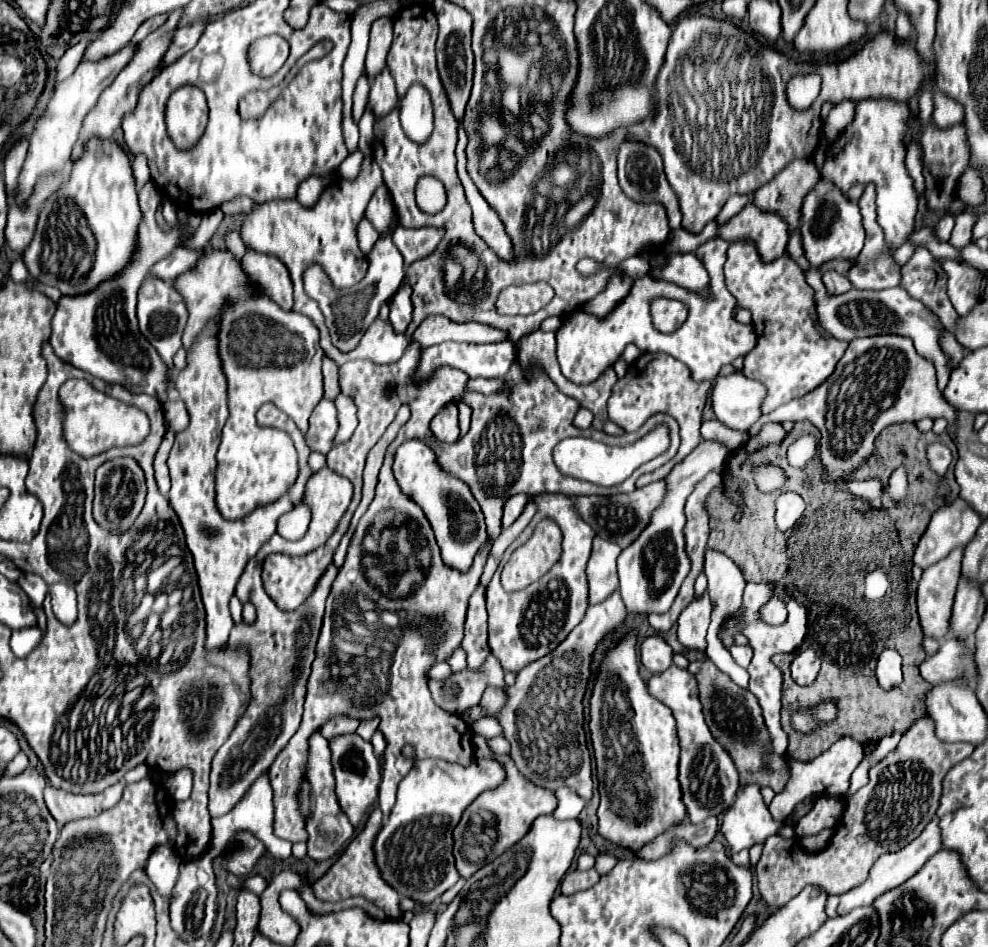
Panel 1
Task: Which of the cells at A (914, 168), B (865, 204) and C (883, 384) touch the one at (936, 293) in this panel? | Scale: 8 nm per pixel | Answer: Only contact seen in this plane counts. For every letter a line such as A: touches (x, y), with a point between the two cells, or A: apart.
A: apart
B: touches (900, 275)
C: apart

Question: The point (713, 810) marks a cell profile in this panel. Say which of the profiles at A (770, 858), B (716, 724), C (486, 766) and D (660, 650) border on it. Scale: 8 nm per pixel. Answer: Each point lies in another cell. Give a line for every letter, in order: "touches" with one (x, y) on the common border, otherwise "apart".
A: apart
B: touches (709, 727)
C: apart
D: touches (660, 673)

